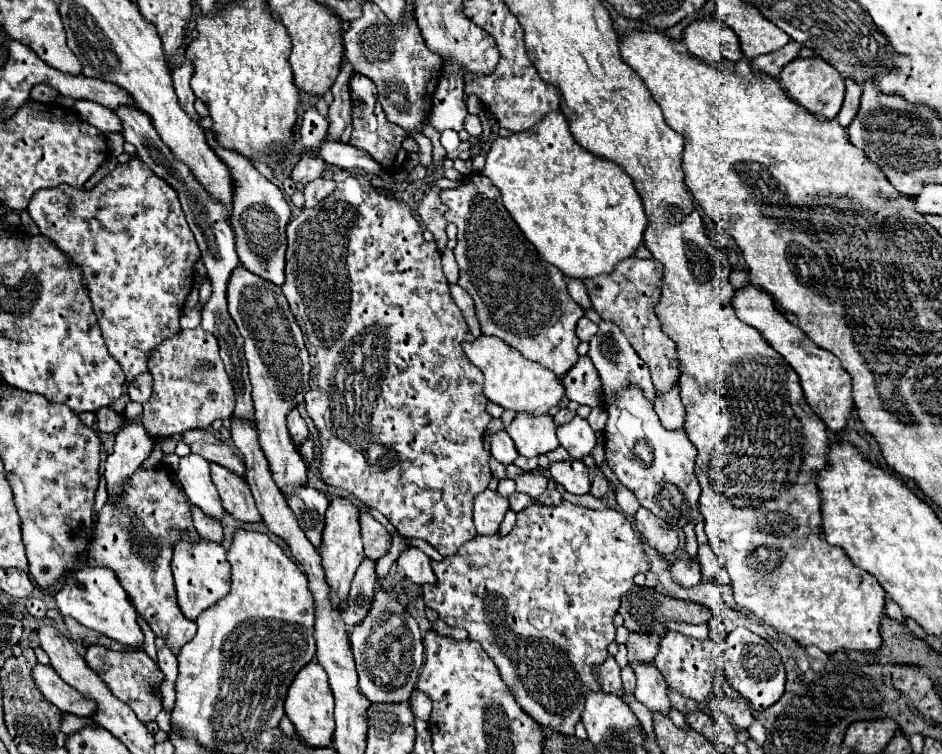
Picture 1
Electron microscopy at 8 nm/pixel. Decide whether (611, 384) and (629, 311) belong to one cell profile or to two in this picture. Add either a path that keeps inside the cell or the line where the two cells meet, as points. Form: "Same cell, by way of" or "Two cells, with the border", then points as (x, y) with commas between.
Two cells, with the border (602, 320), (611, 321), (620, 327), (626, 339), (634, 348), (634, 351), (648, 365), (652, 383), (657, 392)

